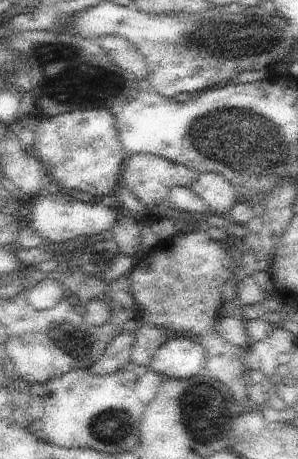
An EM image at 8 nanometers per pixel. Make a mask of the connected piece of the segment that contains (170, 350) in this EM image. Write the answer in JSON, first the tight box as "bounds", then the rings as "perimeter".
{"bounds":[149,336,206,379],"perimeter":[[[174,336],[156,352],[149,368],[163,377],[188,379],[201,375],[205,365],[206,348],[202,342]]]}

